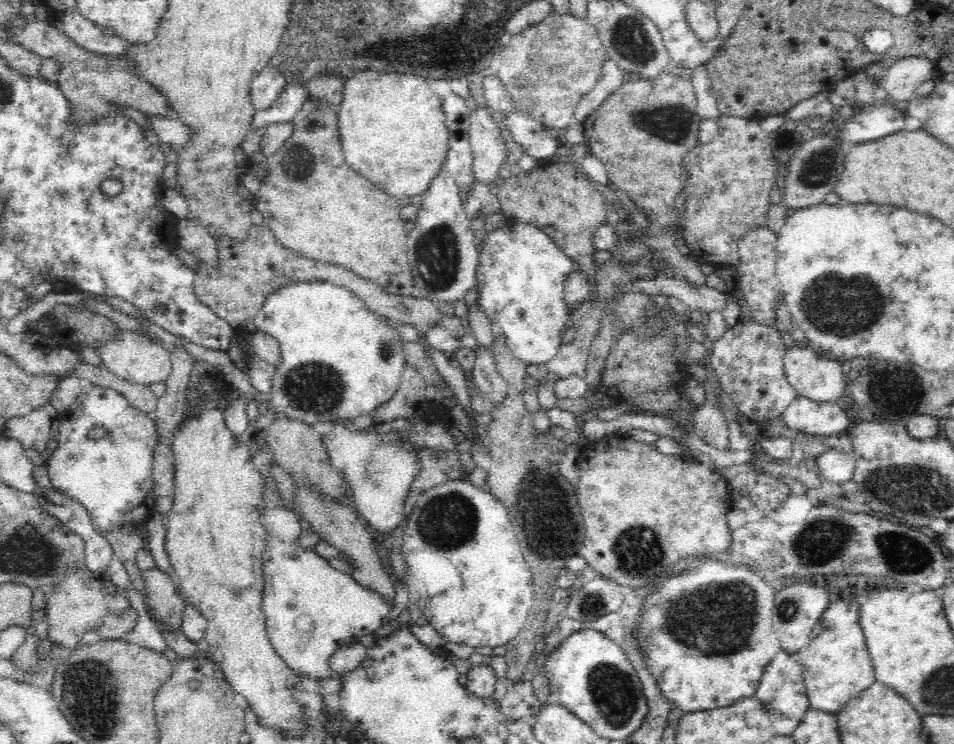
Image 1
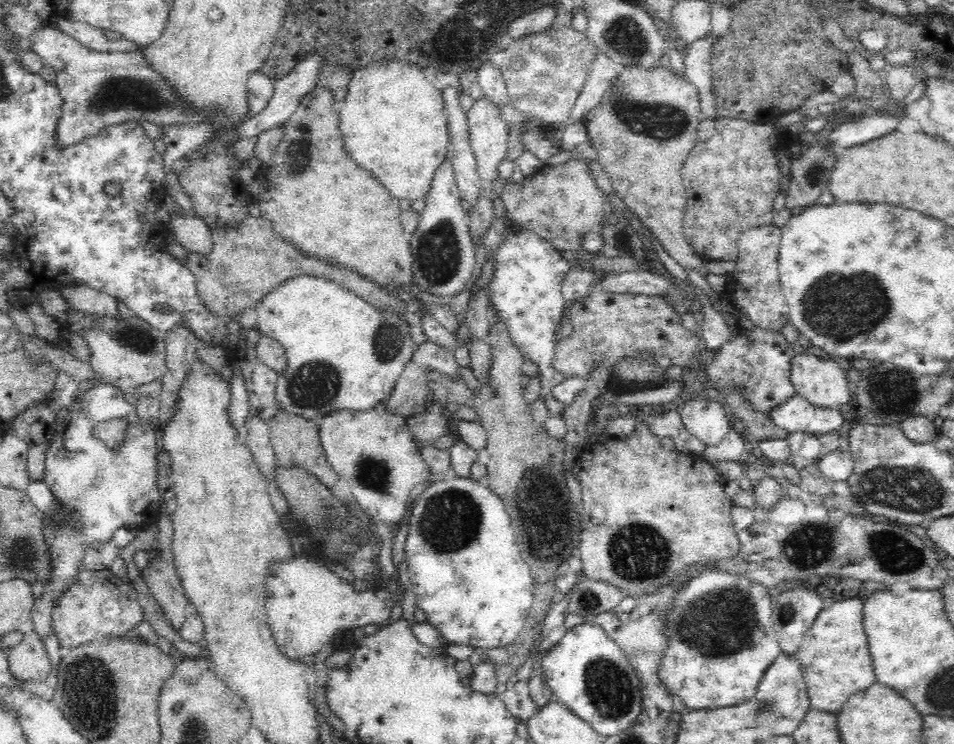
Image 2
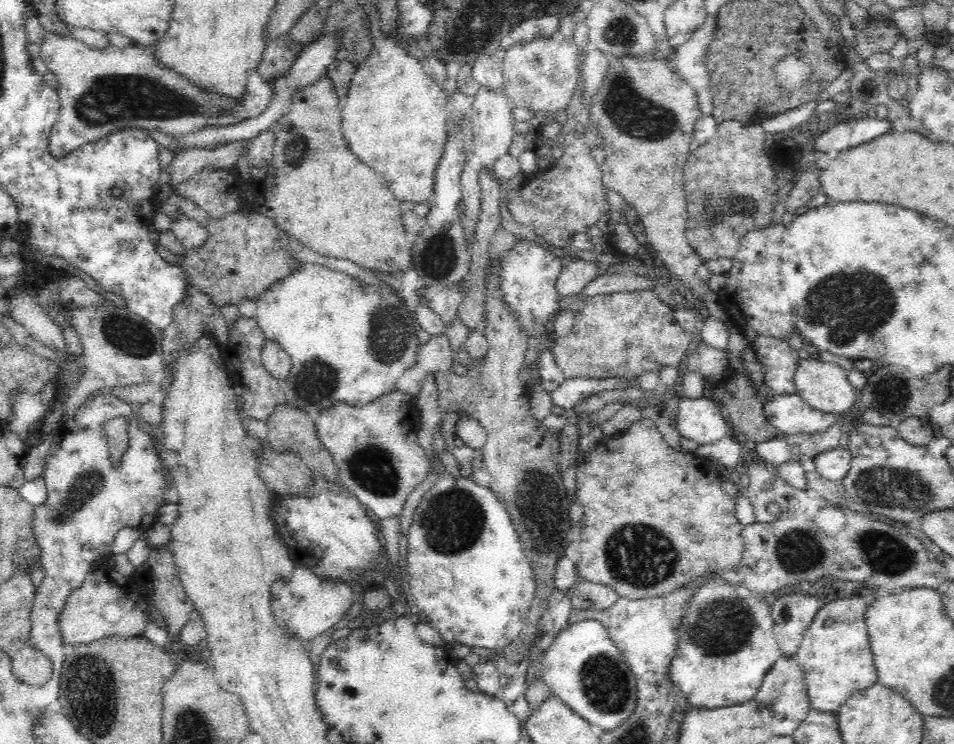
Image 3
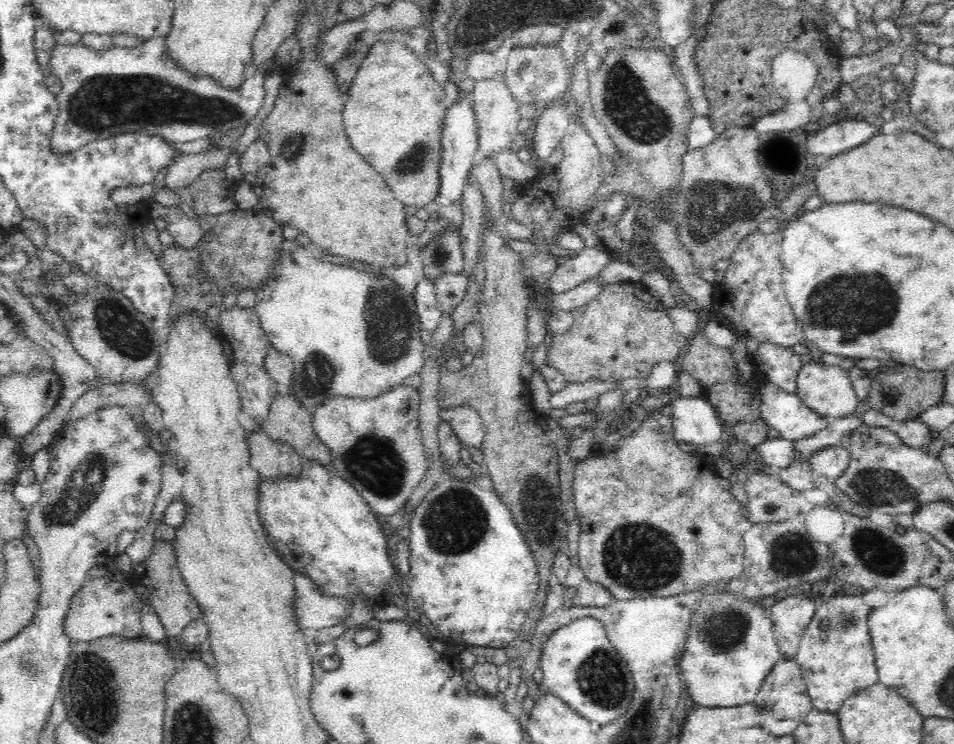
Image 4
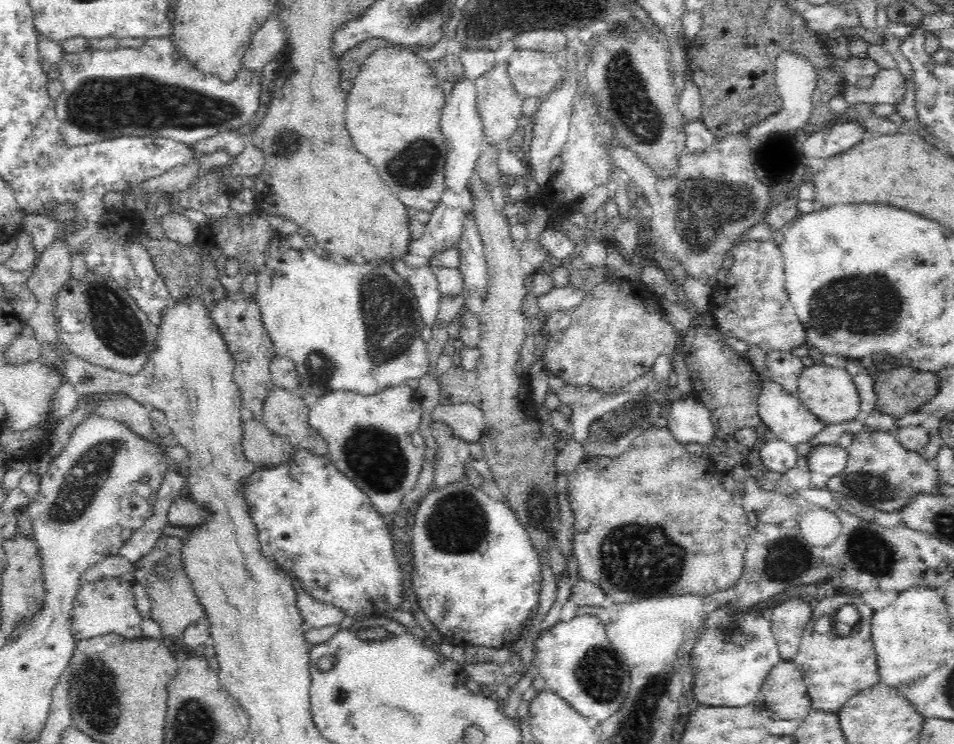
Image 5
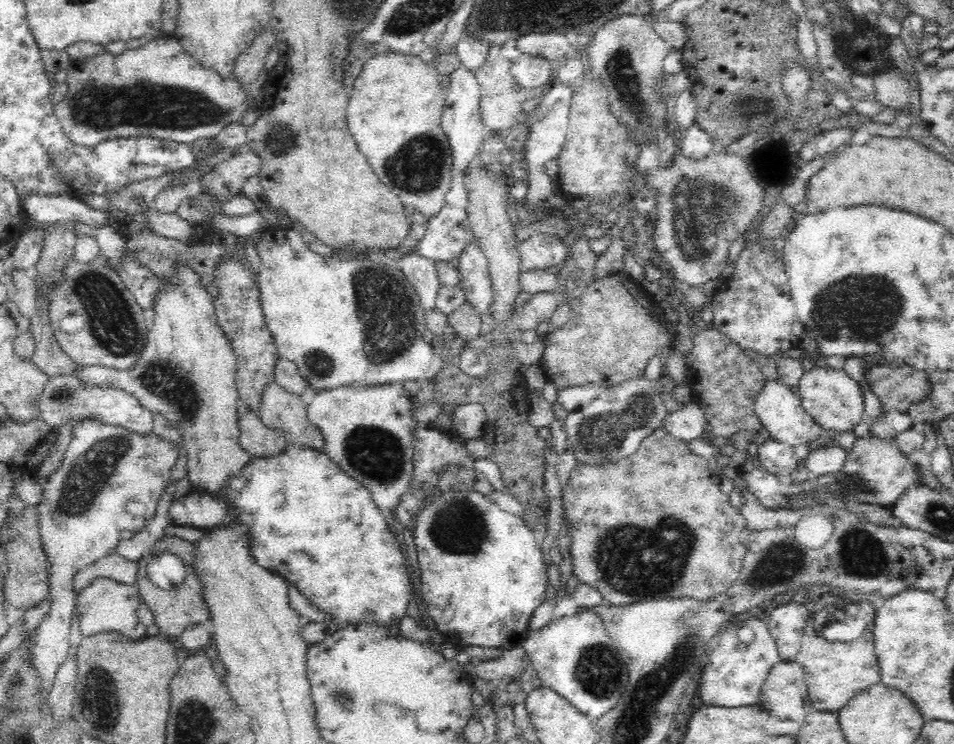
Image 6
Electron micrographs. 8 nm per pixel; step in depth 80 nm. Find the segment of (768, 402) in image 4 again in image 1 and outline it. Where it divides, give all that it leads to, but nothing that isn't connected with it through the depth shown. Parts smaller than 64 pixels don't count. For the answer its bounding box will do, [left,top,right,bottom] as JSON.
[781,395,854,436]

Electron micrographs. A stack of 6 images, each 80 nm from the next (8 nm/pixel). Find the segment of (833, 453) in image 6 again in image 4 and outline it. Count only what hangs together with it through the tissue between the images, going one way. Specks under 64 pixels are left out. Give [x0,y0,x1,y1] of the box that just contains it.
[806,446,850,485]

